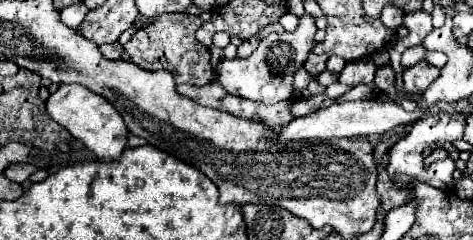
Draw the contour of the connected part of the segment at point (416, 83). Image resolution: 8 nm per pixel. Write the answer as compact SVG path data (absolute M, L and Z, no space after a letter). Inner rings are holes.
M421 61L403 71L403 89L407 93L423 93L439 77L439 73L441 69L429 65L427 61Z

